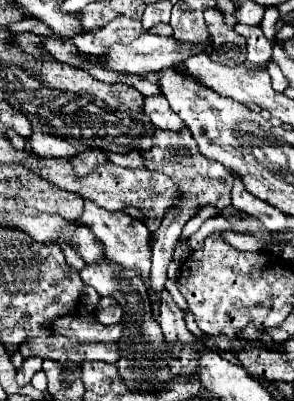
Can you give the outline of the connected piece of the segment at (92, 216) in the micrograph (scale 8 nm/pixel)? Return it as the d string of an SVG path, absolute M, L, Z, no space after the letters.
M86 200L86 210L76 222L90 226L90 230L102 240L106 258L110 262L118 262L118 266L122 266L122 268L136 270L140 274L140 280L146 286L148 294L152 294L152 296L156 294L150 288L150 230L140 220L134 220L134 218L126 216L124 212L108 212L104 208L96 206L94 202Z

